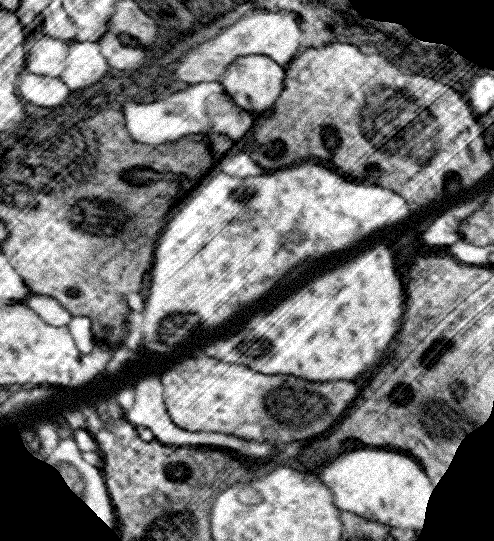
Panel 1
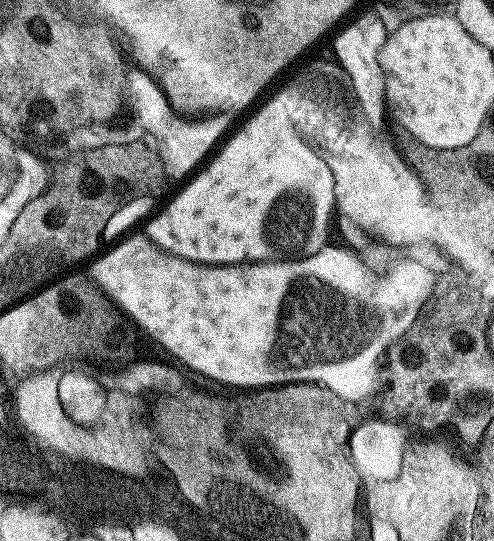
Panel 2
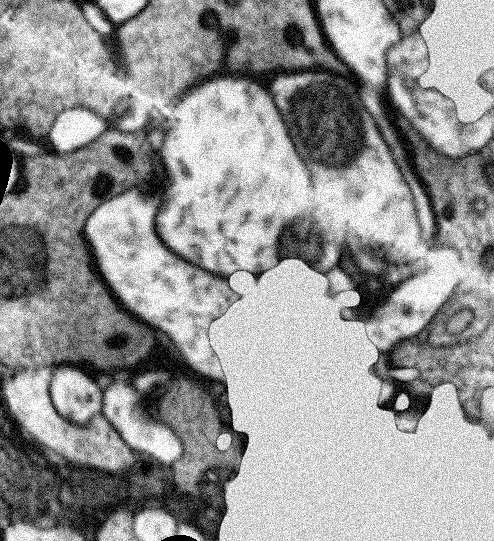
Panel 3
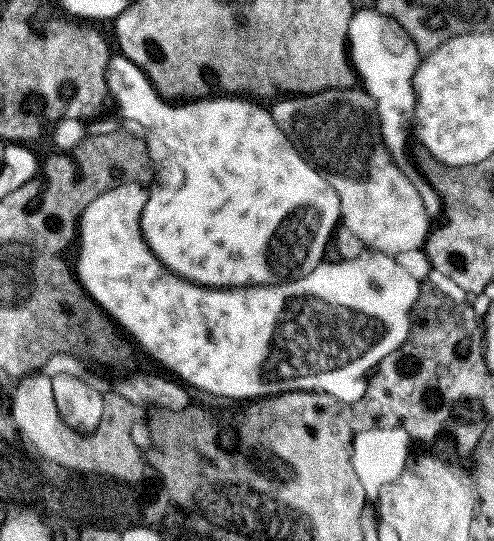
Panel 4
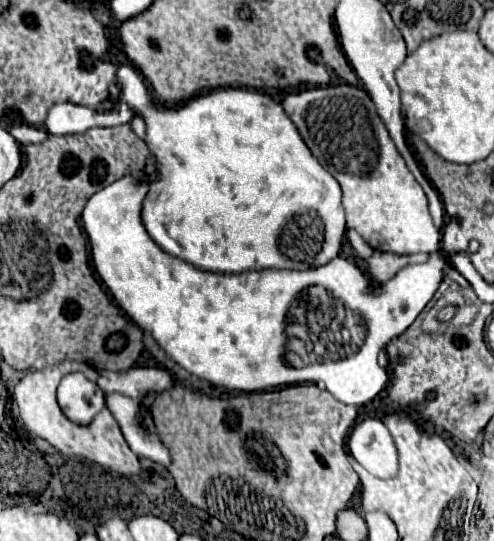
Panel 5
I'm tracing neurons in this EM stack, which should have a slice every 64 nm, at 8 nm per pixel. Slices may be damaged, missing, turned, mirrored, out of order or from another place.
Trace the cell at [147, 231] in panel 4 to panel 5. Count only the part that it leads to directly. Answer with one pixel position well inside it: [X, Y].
[236, 191]

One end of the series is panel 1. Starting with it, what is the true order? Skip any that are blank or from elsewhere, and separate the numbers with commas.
1, 3, 5, 2, 4

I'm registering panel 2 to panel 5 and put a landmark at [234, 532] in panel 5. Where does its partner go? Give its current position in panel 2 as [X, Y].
[237, 533]

